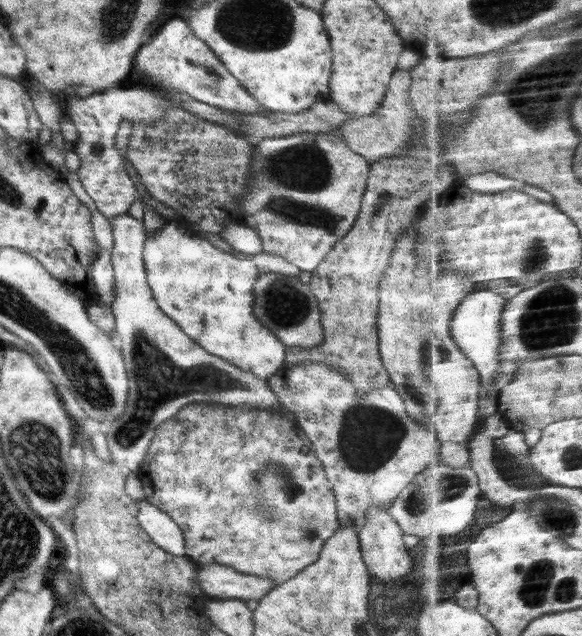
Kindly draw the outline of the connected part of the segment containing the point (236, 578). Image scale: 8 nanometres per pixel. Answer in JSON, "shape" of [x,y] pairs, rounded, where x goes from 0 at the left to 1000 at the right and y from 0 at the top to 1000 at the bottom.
{"shape":[[[375,885],[335,888],[340,918],[364,942],[450,942],[473,921],[464,907],[423,904]]]}

